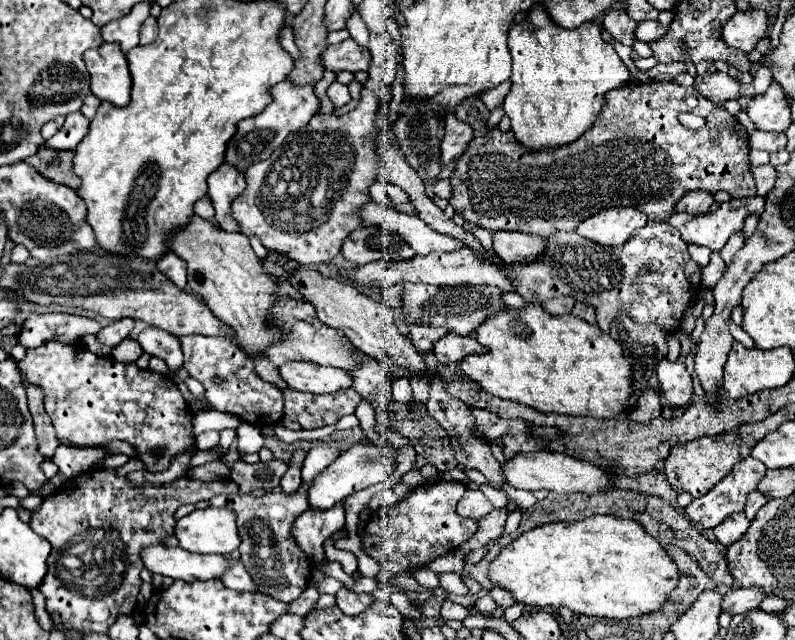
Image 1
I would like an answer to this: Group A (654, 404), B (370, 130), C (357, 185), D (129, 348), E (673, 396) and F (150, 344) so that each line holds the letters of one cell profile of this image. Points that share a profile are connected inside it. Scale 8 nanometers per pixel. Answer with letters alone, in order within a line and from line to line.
A
B C
D
E
F

